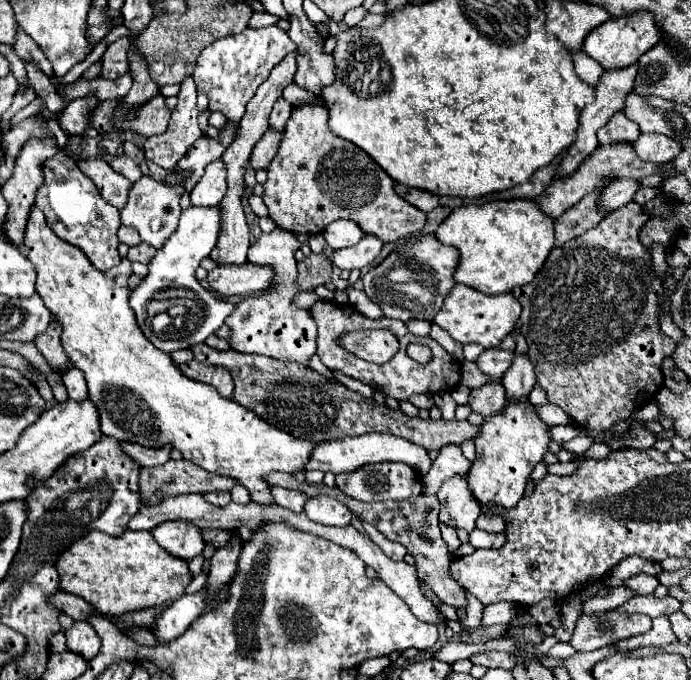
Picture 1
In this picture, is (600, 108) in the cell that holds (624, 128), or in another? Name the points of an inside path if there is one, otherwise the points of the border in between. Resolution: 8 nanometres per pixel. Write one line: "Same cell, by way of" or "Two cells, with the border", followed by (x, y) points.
Two cells, with the border (600, 145), (597, 138), (599, 128), (604, 126), (615, 112), (622, 110)

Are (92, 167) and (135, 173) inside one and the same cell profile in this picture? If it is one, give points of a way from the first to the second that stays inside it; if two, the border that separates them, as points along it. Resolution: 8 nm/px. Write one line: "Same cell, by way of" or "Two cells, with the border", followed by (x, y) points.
Two cells, with the border (110, 164), (111, 168), (113, 168), (115, 172), (122, 174), (126, 179), (129, 179), (131, 182), (134, 183)

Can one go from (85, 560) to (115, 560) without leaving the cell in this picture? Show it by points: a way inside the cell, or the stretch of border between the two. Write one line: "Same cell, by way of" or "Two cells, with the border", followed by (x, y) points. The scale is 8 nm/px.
Same cell, by way of (100, 560)

